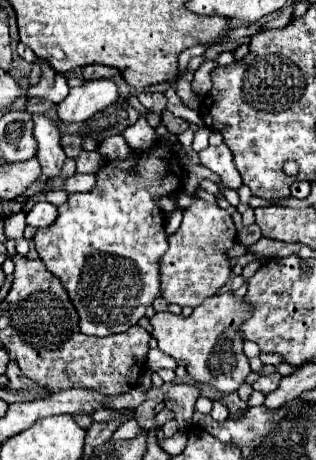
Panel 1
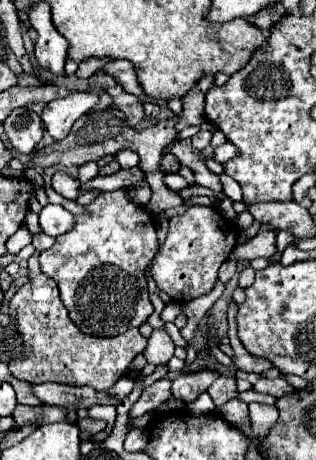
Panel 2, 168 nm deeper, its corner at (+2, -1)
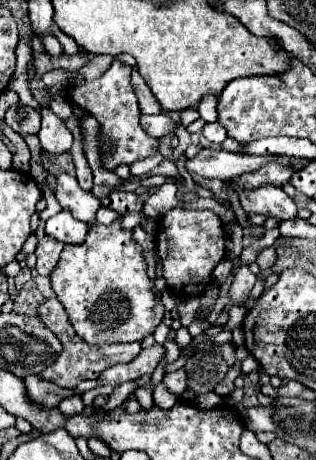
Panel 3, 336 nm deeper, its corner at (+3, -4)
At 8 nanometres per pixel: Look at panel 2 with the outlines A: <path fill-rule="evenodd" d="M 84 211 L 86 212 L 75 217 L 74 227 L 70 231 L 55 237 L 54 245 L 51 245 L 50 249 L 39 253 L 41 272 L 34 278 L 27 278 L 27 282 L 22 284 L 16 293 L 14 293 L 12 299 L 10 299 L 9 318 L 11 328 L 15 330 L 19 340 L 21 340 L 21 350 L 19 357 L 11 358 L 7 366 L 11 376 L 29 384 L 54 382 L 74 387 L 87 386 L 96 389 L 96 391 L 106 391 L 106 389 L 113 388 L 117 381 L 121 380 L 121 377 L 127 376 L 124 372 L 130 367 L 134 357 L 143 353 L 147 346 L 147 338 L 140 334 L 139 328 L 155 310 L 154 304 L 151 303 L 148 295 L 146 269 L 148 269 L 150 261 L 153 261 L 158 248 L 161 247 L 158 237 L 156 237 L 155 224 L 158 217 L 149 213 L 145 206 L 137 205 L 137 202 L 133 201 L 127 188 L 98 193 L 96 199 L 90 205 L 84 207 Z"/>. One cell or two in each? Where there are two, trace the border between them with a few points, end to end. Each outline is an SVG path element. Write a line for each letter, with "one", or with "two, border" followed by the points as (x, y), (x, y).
A: two, border (40, 272), (56, 283), (59, 299), (82, 333), (108, 337), (132, 327), (138, 328)

